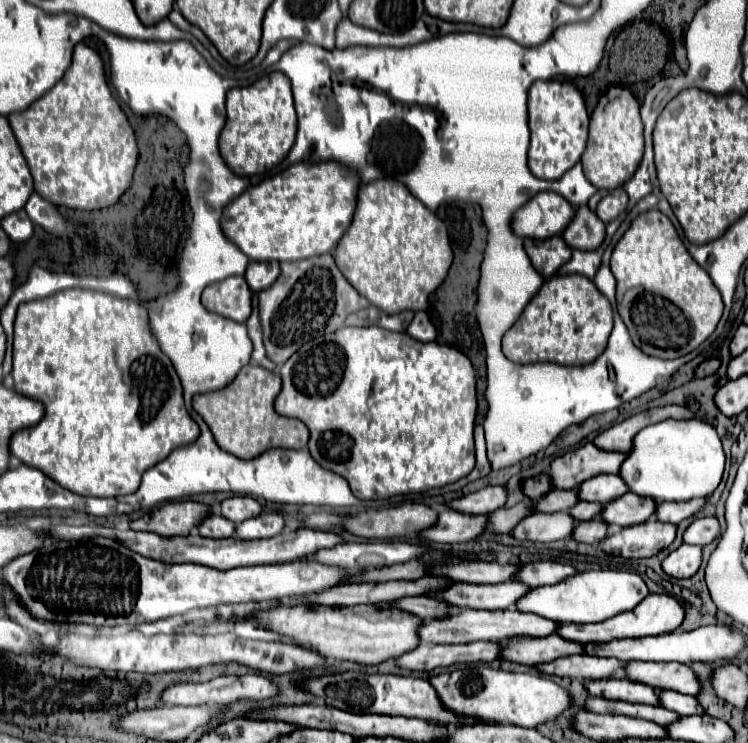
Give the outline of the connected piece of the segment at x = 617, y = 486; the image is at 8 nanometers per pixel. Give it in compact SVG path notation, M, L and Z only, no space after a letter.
M598 474L580 486L582 500L586 502L602 502L608 504L622 494L626 494L630 488L618 474Z

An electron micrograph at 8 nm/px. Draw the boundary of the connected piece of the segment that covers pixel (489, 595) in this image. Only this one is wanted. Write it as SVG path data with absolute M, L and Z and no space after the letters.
M504 582L504 584L454 584L446 594L442 594L444 600L450 600L452 606L456 608L476 608L476 610L510 610L516 608L516 602L526 596L530 590L528 584L524 582Z

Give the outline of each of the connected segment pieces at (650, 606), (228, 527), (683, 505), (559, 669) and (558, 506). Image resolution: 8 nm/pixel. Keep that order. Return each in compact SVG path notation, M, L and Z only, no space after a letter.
M650 594L630 612L616 614L614 618L610 618L606 622L598 622L598 624L562 624L562 630L558 630L558 634L566 640L574 640L574 642L580 642L580 644L612 642L612 640L622 640L622 638L660 636L660 634L666 634L666 632L674 632L674 630L680 628L682 620L684 620L684 608L674 596L670 596L670 594Z
M212 514L206 522L202 522L202 526L198 526L198 532L204 538L230 538L236 532L236 524L226 522L220 514Z
M694 498L694 500L686 500L686 502L660 502L654 516L662 522L680 524L682 520L704 510L706 502L708 502L708 498Z
M572 656L572 658L560 658L558 662L548 662L546 666L538 666L540 672L548 676L568 676L568 678L582 678L582 680L604 680L612 678L616 674L622 674L626 668L626 662L618 658L600 658L600 656Z
M578 488L550 490L550 494L546 494L546 498L538 500L538 512L560 512L560 510L566 512L580 502L578 492L580 492Z

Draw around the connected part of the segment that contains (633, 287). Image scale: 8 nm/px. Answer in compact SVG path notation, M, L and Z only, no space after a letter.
M652 208L640 214L612 252L612 274L618 282L618 314L634 344L658 358L680 358L696 350L714 330L724 304L710 276L684 248L674 224Z

